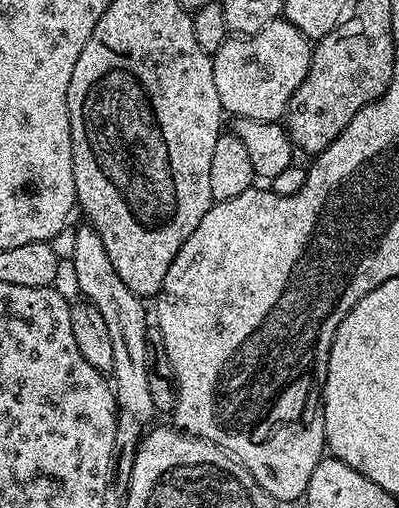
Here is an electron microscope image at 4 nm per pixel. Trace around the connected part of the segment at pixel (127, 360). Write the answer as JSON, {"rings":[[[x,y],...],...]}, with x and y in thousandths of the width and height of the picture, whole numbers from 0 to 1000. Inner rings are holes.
{"rings":[[[206,443],[203,449],[190,449],[183,455],[178,508],[188,522],[188,547],[198,553],[203,581],[221,594],[233,596],[238,608],[248,608],[248,618],[258,624],[271,652],[278,654],[278,689],[288,701],[278,732],[278,760],[286,778],[293,781],[288,943],[291,949],[298,947],[303,955],[313,955],[321,953],[328,915],[333,913],[343,880],[353,872],[353,860],[363,854],[376,835],[386,831],[381,825],[388,823],[383,791],[378,789],[378,758],[368,750],[368,656],[363,654],[368,630],[363,630],[363,604],[353,598],[361,594],[356,583],[328,577],[328,569],[318,569],[318,561],[308,561],[308,551],[298,547],[298,537],[288,537],[288,522],[278,522],[278,506],[268,506],[268,490],[258,490],[258,474],[248,474],[248,459],[238,459],[233,447]]]}

